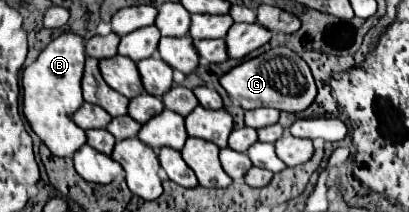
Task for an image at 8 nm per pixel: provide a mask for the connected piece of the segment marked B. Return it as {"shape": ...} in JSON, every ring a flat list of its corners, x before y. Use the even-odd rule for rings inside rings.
{"shape":[[62,33,22,73,24,115,30,121,32,131,56,157,72,157,74,151,86,143,86,133,72,121,74,111,84,103,80,87,82,67,86,63,84,43,86,41,76,33]]}

